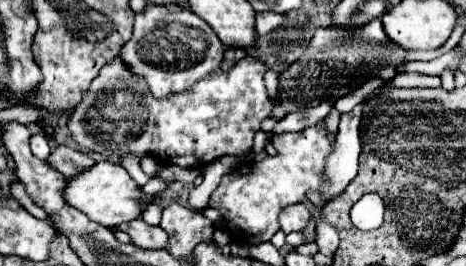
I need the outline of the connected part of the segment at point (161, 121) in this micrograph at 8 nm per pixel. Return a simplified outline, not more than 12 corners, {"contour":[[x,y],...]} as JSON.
{"contour":[[117,57],[69,115],[87,151],[199,167],[273,111],[245,57],[153,99]]}

